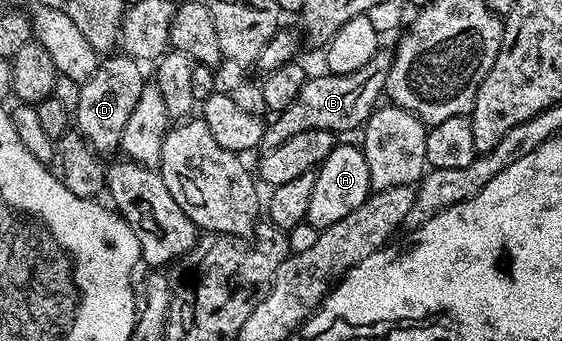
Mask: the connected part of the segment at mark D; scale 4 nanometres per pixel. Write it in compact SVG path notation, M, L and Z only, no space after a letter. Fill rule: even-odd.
M118 52L103 57L94 75L81 83L80 104L72 111L72 118L77 132L99 155L105 156L121 147L128 116L132 116L132 108L136 108L136 100L140 100L140 92L148 84L147 79L142 79L141 69L137 58L128 58Z

